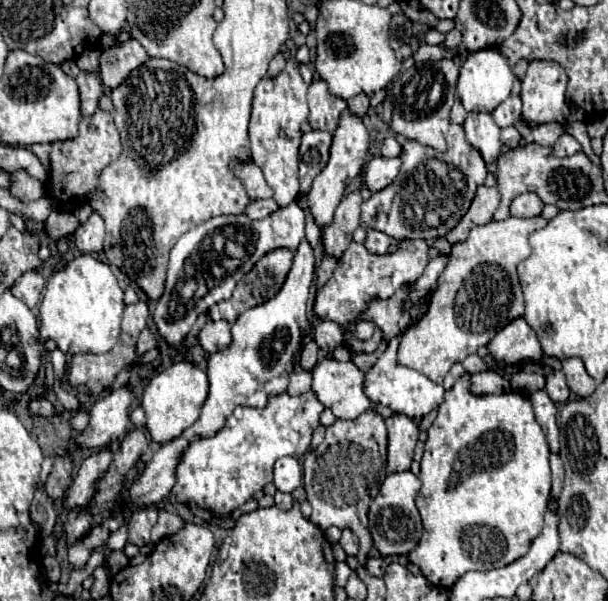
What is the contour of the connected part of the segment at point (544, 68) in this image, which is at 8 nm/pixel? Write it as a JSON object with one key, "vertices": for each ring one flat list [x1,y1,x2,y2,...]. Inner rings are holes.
{"vertices":[[531,61,527,67,527,75,521,83,521,101,523,101,523,121,527,127,539,127,549,121,557,123,573,123,583,121,585,112,581,109,571,109,565,105,565,87,567,75,563,67,549,61]]}

